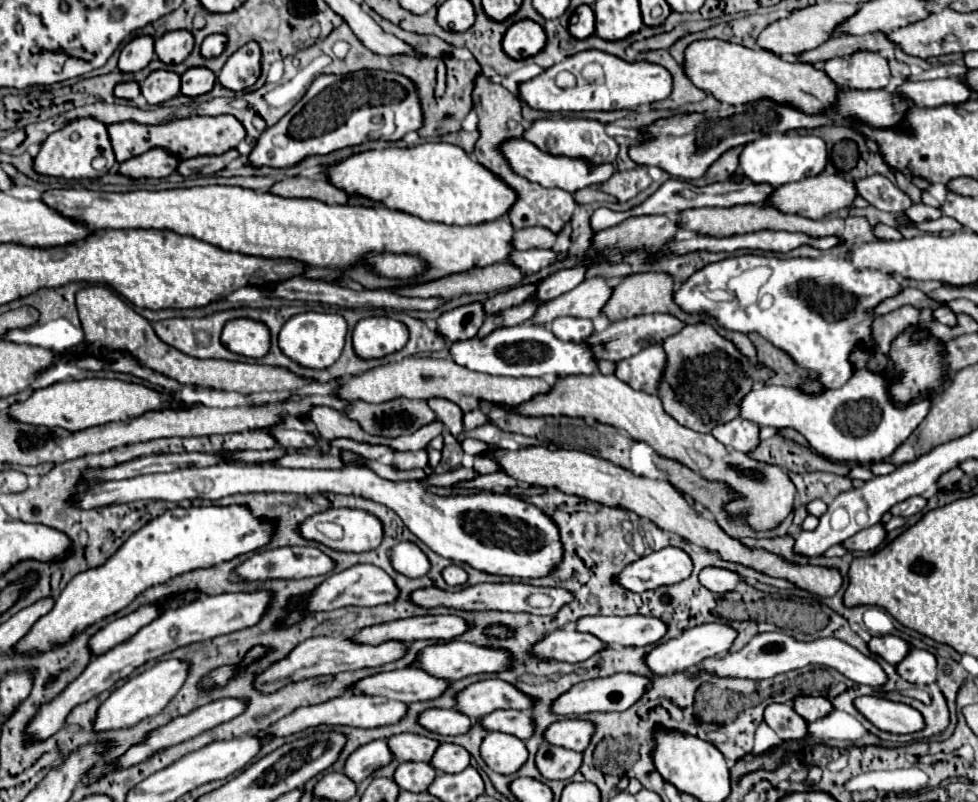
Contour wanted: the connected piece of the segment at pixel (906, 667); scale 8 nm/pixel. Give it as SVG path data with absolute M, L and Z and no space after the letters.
M911 648L909 656L901 664L897 664L897 672L907 682L917 684L917 686L925 686L925 684L933 682L937 676L937 660L927 650Z

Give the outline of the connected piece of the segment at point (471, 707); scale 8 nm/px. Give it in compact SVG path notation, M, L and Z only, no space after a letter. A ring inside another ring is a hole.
M489 678L475 682L467 686L457 696L457 710L465 712L473 720L479 716L487 716L489 712L501 710L501 708L513 708L513 710L529 710L533 708L535 700L533 696L521 692L509 682L503 682L499 678Z

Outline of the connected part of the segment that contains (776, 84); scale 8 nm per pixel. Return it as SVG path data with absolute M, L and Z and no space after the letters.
M699 40L685 50L685 72L691 82L727 104L747 104L771 98L779 104L791 104L801 112L815 114L827 110L837 96L837 86L811 64L791 64L765 50L751 50L721 40Z

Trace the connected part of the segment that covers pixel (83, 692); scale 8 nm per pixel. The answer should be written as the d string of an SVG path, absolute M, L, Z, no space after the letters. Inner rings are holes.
M257 590L257 592L201 596L199 600L191 602L191 604L169 608L157 620L153 620L151 624L141 628L131 640L115 646L107 654L101 654L101 656L93 658L89 662L89 666L81 672L81 676L77 676L57 698L53 698L51 702L45 702L37 710L37 714L31 718L31 722L25 728L25 740L29 740L29 742L45 742L45 740L49 740L53 734L57 734L63 728L69 712L77 704L83 704L83 702L91 700L93 696L101 694L103 690L109 690L115 682L127 678L135 668L139 668L147 660L159 658L159 656L175 650L175 648L187 646L191 642L217 638L217 636L231 634L231 632L237 632L237 630L243 630L243 628L259 624L259 620L267 612L271 600L273 600L273 592L271 590Z

